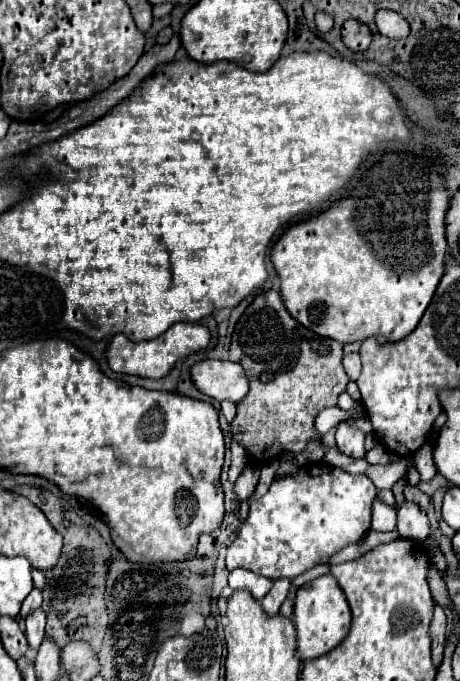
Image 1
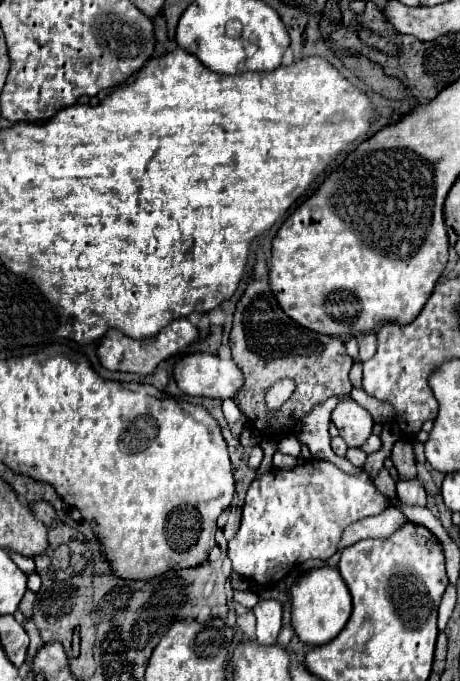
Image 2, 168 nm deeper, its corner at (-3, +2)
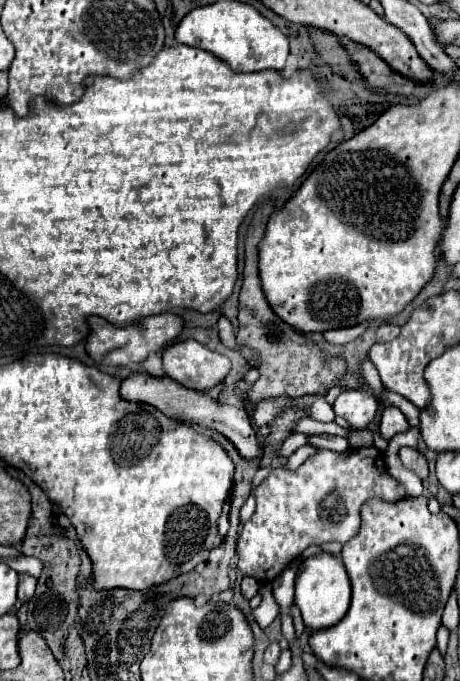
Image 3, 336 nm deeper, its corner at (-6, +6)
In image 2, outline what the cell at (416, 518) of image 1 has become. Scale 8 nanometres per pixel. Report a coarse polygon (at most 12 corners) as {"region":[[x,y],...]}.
{"region":[[415,478],[397,482],[397,500],[425,508],[425,488]]}

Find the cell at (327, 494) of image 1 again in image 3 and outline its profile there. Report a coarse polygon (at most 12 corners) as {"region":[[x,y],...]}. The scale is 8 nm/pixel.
{"region":[[370,448],[272,468],[238,570],[272,582],[308,546],[348,542],[404,486]]}

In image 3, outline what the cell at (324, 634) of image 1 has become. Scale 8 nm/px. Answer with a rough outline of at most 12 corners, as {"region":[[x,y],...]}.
{"region":[[322,552],[296,576],[310,630],[340,622],[352,598],[342,560]]}

